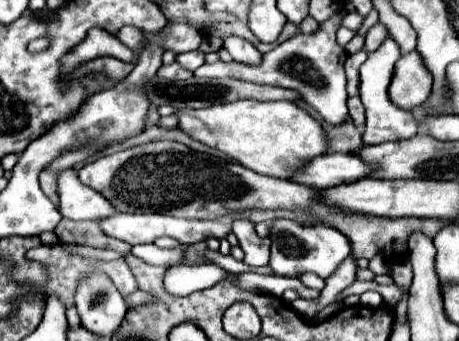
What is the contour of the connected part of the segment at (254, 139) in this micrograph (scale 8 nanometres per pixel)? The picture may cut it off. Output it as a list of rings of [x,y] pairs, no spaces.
[[[233,101],[233,103],[215,103],[203,109],[179,109],[177,127],[187,133],[191,139],[219,149],[231,159],[239,161],[251,171],[289,179],[297,169],[309,163],[313,157],[327,151],[325,133],[307,111],[299,109],[291,101]]]

